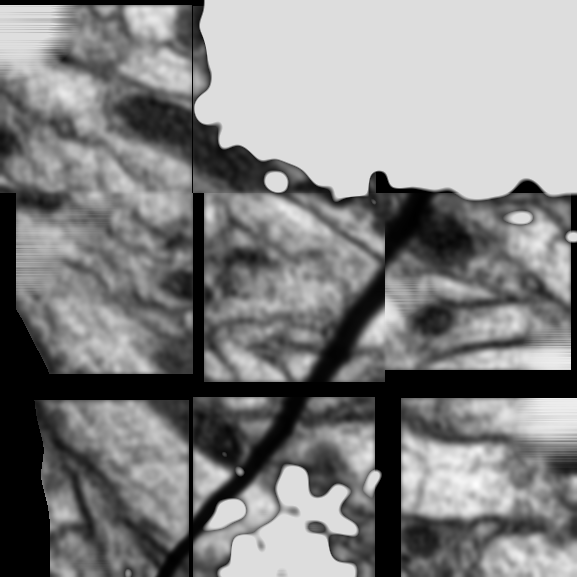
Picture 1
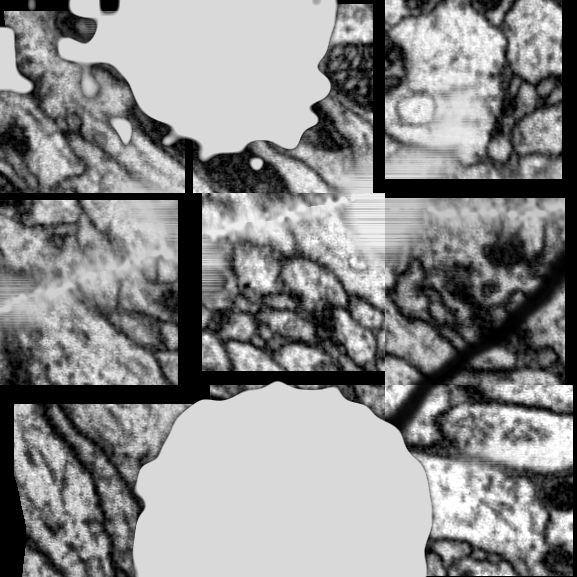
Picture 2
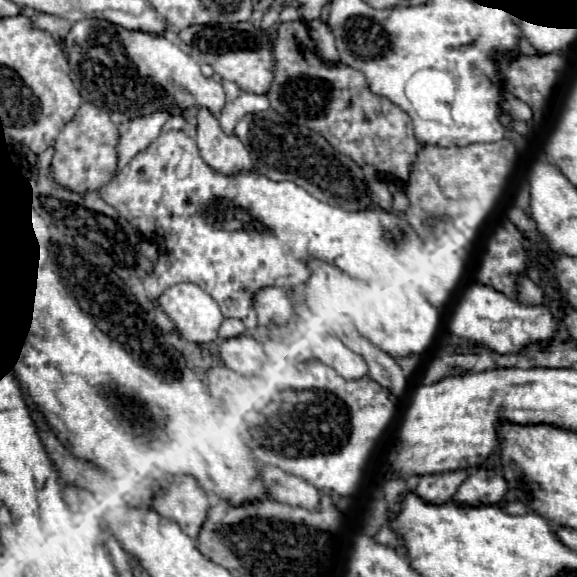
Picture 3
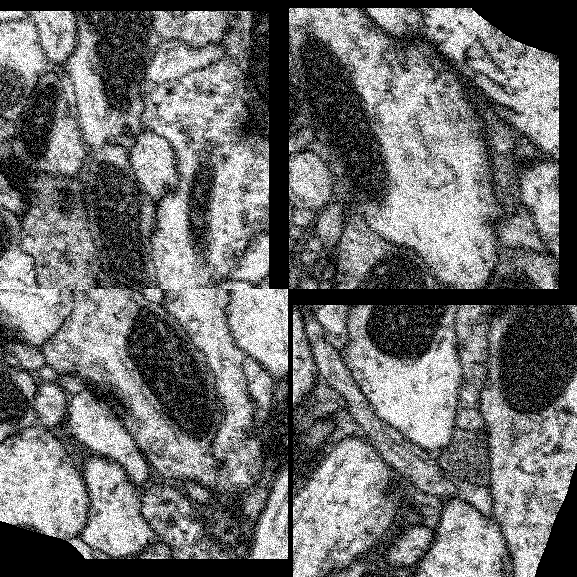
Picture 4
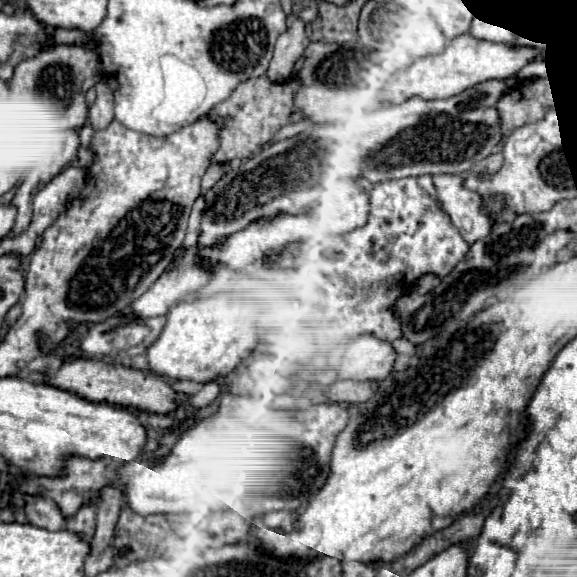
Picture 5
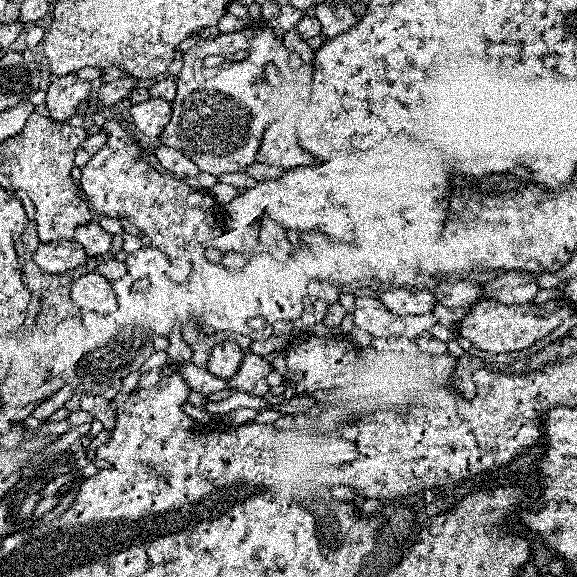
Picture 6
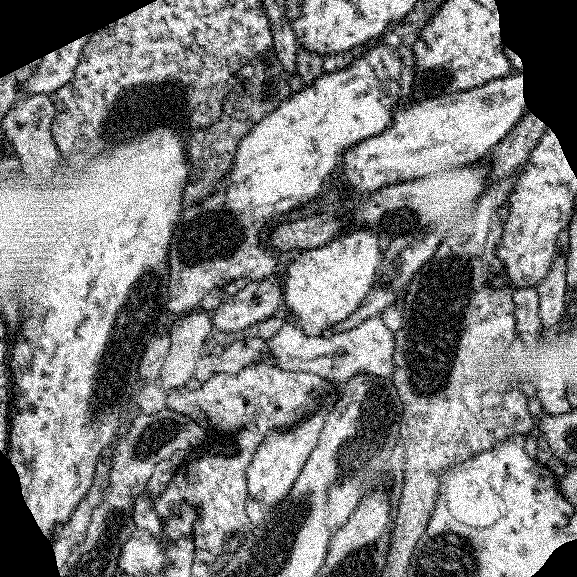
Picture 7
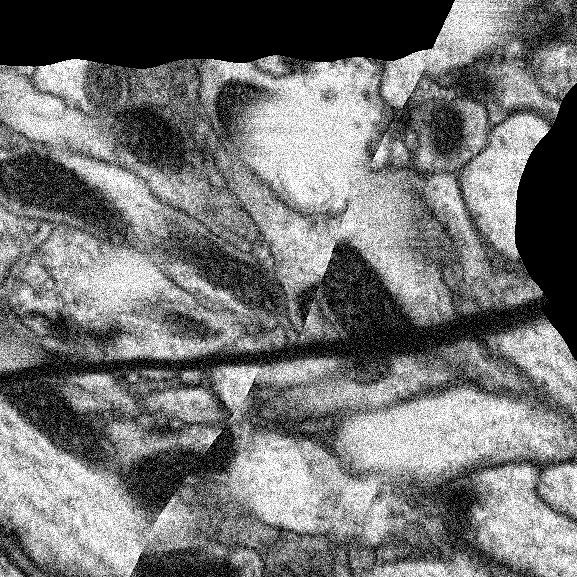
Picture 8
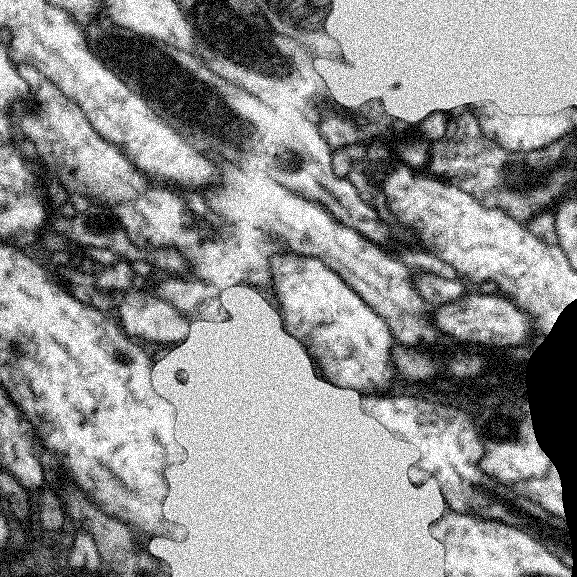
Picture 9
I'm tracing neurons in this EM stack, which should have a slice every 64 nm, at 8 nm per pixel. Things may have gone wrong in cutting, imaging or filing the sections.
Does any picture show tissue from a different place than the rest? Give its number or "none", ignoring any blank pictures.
6

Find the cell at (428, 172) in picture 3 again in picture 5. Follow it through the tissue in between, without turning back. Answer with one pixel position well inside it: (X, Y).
(115, 240)

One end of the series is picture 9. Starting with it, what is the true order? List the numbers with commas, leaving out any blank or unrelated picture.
9, 2, 1, 7, 8, 5, 4, 3

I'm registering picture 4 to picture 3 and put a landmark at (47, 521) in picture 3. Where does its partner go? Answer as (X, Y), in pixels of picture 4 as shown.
(552, 126)

